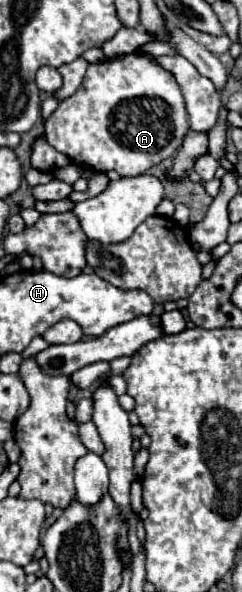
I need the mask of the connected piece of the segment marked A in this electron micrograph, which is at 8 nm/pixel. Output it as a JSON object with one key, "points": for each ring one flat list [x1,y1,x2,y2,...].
{"points":[[128,53,88,65,76,93,46,119,46,139,76,165,134,177,174,157,188,133,188,111,176,77,146,53]]}

